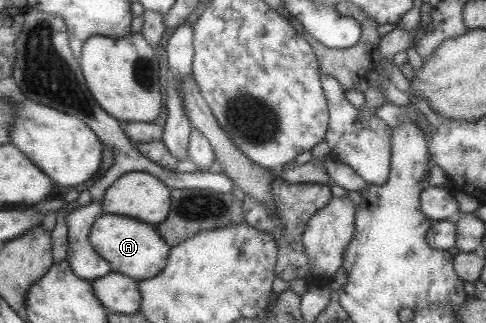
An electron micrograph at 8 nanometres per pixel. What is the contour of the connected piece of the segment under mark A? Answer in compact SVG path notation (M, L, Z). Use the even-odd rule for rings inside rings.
M103 213L90 228L88 241L93 250L107 260L111 272L141 281L157 276L165 267L170 247L159 236L153 224L137 221L123 215Z

